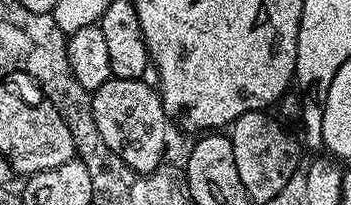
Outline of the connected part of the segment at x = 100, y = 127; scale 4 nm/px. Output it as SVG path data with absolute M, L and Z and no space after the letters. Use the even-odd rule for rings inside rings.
M112 77L100 89L92 92L91 102L93 103L93 119L97 119L97 131L101 131L101 139L105 139L105 147L109 147L109 151L113 151L113 155L121 158L133 171L150 175L164 164L163 152L167 149L169 118L158 88L154 84L146 85L145 82L146 80L143 79Z

